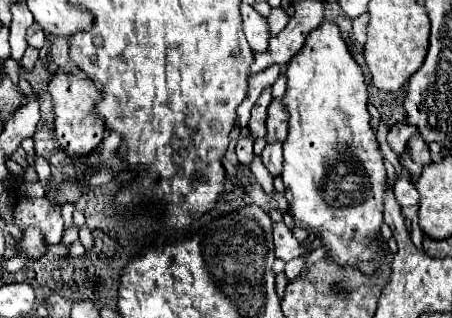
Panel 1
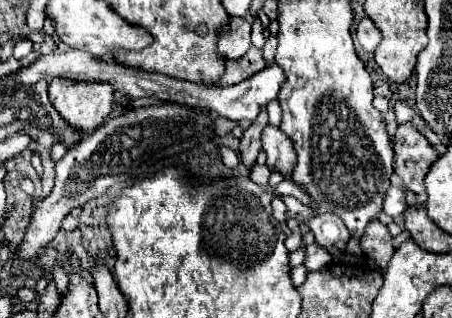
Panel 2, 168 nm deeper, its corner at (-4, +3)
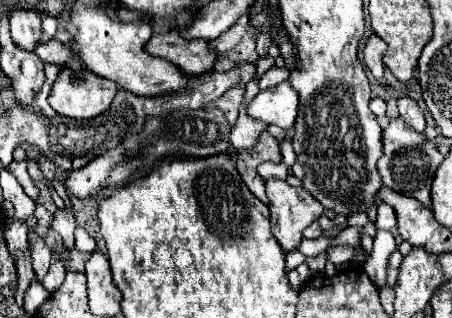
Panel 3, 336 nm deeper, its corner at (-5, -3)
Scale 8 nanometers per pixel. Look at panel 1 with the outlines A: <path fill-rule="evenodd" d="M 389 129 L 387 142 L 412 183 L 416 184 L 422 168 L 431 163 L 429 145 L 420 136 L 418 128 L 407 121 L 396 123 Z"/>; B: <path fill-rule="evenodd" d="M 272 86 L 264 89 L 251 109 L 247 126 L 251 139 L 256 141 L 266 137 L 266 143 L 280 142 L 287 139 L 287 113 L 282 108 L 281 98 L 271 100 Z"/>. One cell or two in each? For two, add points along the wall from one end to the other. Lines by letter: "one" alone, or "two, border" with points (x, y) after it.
A: two, border (418, 134), (416, 133), (407, 141), (405, 148), (398, 156)
B: two, border (271, 100), (266, 107), (266, 136)

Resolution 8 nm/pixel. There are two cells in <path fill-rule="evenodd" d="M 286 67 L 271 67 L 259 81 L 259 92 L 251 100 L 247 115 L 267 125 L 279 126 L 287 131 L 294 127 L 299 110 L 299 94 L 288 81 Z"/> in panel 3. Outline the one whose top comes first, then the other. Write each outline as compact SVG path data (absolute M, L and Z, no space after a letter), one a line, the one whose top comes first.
M271 67L259 81L259 91L265 91L269 88L276 87L281 82L288 81L290 72L286 67Z
M289 81L276 87L259 91L246 108L251 119L261 120L267 125L279 126L287 131L294 127L299 110L299 94Z

